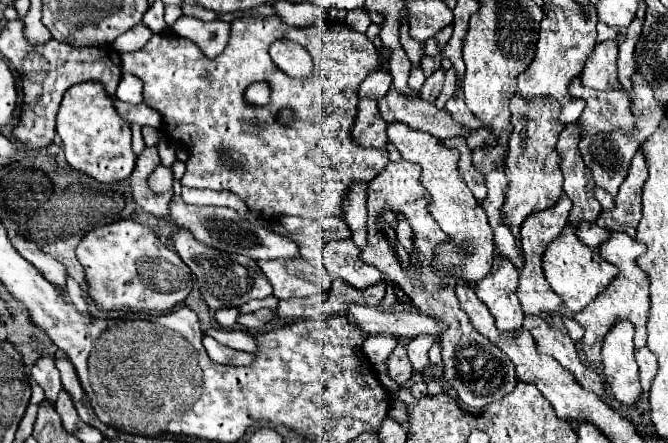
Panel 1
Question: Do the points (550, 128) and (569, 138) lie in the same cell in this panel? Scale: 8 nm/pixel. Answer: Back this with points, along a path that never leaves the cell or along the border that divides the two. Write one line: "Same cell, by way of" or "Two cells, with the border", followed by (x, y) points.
Two cells, with the border (564, 193), (562, 189), (564, 178), (559, 168), (560, 156), (557, 154), (556, 145), (559, 134), (566, 127)

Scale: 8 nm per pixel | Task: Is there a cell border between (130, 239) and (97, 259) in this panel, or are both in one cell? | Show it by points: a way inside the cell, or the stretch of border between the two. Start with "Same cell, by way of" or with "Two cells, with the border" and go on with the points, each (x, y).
Same cell, by way of (113, 255)

